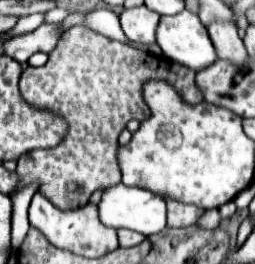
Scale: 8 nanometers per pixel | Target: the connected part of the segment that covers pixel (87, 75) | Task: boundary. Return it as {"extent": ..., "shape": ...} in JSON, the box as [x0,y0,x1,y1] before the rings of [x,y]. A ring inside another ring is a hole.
{"extent":[18,26,202,208],"shape":[[[74,26],[66,30],[60,44],[50,52],[48,62],[42,68],[28,66],[22,72],[19,89],[22,97],[33,106],[60,112],[72,122],[72,142],[58,144],[50,150],[34,150],[18,160],[18,190],[28,184],[38,184],[42,192],[56,208],[78,208],[78,202],[88,202],[94,190],[108,188],[120,182],[120,168],[116,160],[118,134],[126,128],[128,120],[144,120],[150,110],[142,98],[142,84],[148,78],[168,80],[178,94],[190,102],[202,102],[200,88],[194,80],[196,72],[180,66],[168,58],[160,58],[148,52],[110,40],[90,28]]]}

